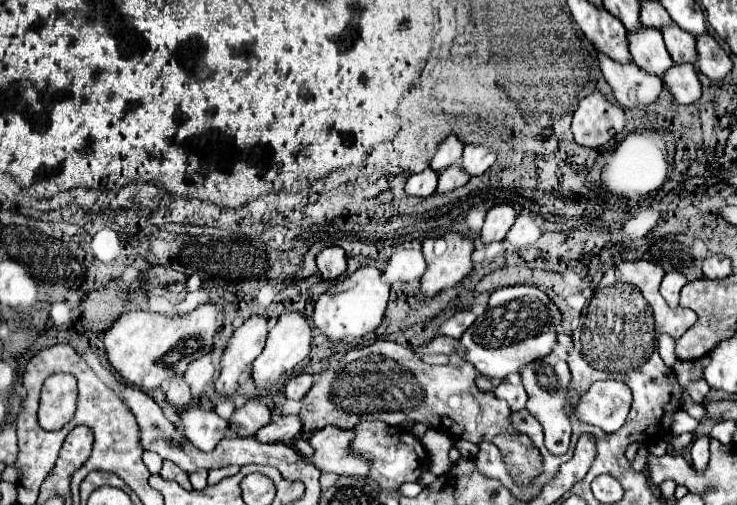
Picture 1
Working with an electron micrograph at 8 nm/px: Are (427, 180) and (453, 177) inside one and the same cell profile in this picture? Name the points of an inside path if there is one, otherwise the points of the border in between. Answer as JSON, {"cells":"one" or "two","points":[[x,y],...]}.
{"cells":"two","points":[[437,195],[436,190],[440,172]]}

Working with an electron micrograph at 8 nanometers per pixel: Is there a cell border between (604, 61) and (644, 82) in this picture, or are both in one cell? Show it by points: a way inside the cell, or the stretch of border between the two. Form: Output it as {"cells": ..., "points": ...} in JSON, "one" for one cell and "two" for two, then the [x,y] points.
{"cells":"one","points":[[639,77]]}

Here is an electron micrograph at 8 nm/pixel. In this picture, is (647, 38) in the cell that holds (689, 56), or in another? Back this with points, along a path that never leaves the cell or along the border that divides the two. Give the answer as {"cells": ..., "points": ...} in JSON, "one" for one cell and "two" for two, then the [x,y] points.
{"cells":"two","points":[[661,30],[667,51],[669,52],[669,55],[671,55],[672,60],[674,62]]}

